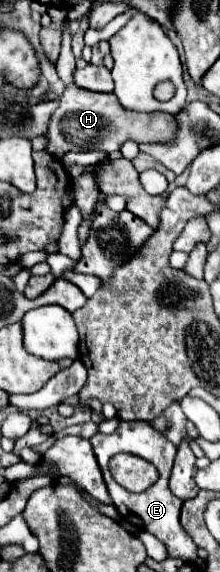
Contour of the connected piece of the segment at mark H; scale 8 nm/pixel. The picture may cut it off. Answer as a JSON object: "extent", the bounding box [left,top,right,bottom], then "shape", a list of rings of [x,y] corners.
{"extent":[48,21,176,159],"shape":[[[62,21],[62,57],[56,61],[56,71],[60,79],[66,85],[66,91],[60,97],[60,107],[50,119],[48,125],[48,153],[52,157],[62,159],[64,153],[68,151],[104,151],[112,153],[122,147],[124,141],[136,141],[136,143],[162,143],[168,145],[176,139],[176,115],[156,111],[156,113],[138,113],[138,111],[128,111],[120,105],[118,97],[111,93],[99,93],[94,91],[84,91],[76,85],[72,85],[72,67],[74,67],[74,57],[72,57],[72,35],[70,35],[70,21]]]}

